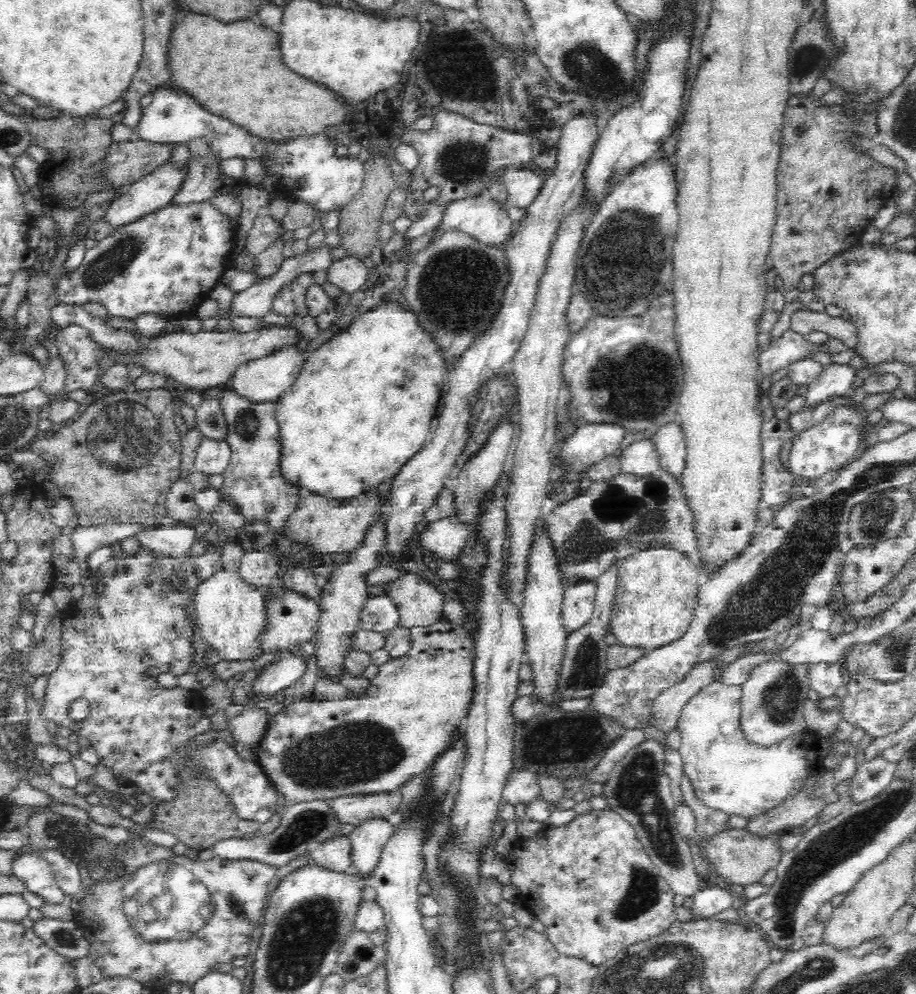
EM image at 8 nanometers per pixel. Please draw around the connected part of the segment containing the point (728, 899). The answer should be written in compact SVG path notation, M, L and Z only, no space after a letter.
M714 886L714 888L704 888L694 896L694 905L690 912L694 919L710 919L715 915L732 907L732 894L728 888Z

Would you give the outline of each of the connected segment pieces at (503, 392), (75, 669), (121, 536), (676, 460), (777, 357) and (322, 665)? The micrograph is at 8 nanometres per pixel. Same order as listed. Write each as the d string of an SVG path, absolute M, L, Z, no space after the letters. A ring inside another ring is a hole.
M505 367L503 370L494 373L488 377L488 380L478 388L476 396L472 396L470 404L468 404L468 415L470 420L466 424L466 433L468 433L468 439L465 440L466 446L462 448L460 456L456 464L462 469L469 461L472 461L485 447L488 439L491 435L494 435L499 428L499 425L506 421L512 425L518 424L518 390L516 381L510 374L510 369Z
M210 544L210 546L205 545L203 554L196 556L196 558L190 558L190 556L160 556L158 553L150 550L150 548L140 546L138 552L135 554L121 556L120 559L117 560L117 564L114 566L114 574L111 576L100 577L99 574L95 574L95 580L97 580L97 582L104 582L104 591L99 595L96 595L94 592L91 594L84 593L81 599L75 601L74 610L76 610L76 612L74 612L70 618L64 619L63 626L61 628L61 661L55 672L48 677L46 686L46 704L42 706L41 716L47 720L52 720L56 726L59 726L59 728L68 728L68 730L75 732L76 735L88 738L90 746L96 750L98 762L100 762L104 768L108 768L108 770L116 776L116 780L118 780L119 785L133 785L138 789L142 788L143 792L148 794L148 796L152 796L152 798L157 798L159 801L164 802L174 800L174 798L180 794L180 790L184 790L182 776L196 778L196 776L203 774L203 778L205 778L205 780L213 782L213 786L215 786L221 794L230 799L230 802L234 805L235 811L240 819L263 823L269 819L269 816L272 816L272 813L281 812L281 809L278 805L278 793L274 788L272 781L270 781L269 777L266 776L264 769L262 769L260 763L258 763L258 760L242 760L242 758L238 756L235 747L229 747L225 740L222 739L215 742L214 740L211 742L204 742L201 749L194 748L194 746L192 746L192 740L194 740L196 736L202 736L202 734L206 734L206 732L210 730L210 717L204 718L204 716L196 716L196 710L192 708L192 694L190 694L188 689L184 689L180 686L166 689L160 687L157 682L158 677L162 673L169 672L176 677L181 677L196 667L192 657L194 656L194 652L196 652L194 649L194 628L196 628L196 617L194 617L192 610L194 594L196 594L196 588L198 588L204 580L208 580L210 576L214 576L214 574L222 572L222 568L224 568L224 566L222 566L222 546L218 546L218 544ZM170 580L176 580L176 582L180 582L182 586L168 584ZM80 697L88 700L88 703L90 703L90 712L84 720L74 722L67 716L67 706L69 702Z
M108 524L90 527L78 526L71 535L73 545L73 561L76 564L82 564L88 560L88 556L116 541L122 541L127 538L136 537L149 528L142 524Z
M668 422L657 428L648 439L652 441L658 453L660 469L674 474L679 480L686 466L686 444L681 424Z
M788 329L776 341L769 344L769 348L761 352L758 358L762 376L770 376L773 372L784 368L797 360L810 358L814 354L843 353L847 346L837 338L828 337L825 343L816 345L806 340L805 335Z
M386 508L380 510L378 520L368 528L362 544L349 551L344 564L335 565L332 575L324 583L319 603L319 629L314 636L317 672L316 679L328 684L340 684L342 674L346 672L344 662L346 656L352 652L356 632L361 628L360 612L364 610L366 600L370 598L366 576L380 565L382 548L387 538L384 530Z

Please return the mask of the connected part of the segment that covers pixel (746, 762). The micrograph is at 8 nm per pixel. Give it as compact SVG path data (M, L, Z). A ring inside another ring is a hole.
M714 682L711 686L704 687L696 696L693 696L689 701L682 707L679 714L676 729L681 734L681 745L678 748L679 756L682 761L682 772L687 776L691 782L691 787L694 789L694 793L698 796L698 799L710 806L710 808L718 809L730 816L744 816L744 818L753 819L764 812L768 812L771 808L777 807L782 804L786 798L792 798L796 796L798 792L804 790L804 784L808 782L808 778L816 772L820 772L824 769L823 763L812 762L812 759L808 759L810 752L818 750L819 735L814 733L810 729L806 728L803 731L792 733L787 737L784 737L781 741L775 742L771 745L760 745L758 743L748 742L748 737L744 735L742 725L740 725L740 714L741 714L741 686L722 686L718 682Z

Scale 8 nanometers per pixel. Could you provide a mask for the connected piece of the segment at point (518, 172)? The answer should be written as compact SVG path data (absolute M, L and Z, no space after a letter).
M512 166L506 167L498 178L507 188L510 205L522 210L534 202L543 179L544 176L534 167L520 169Z

